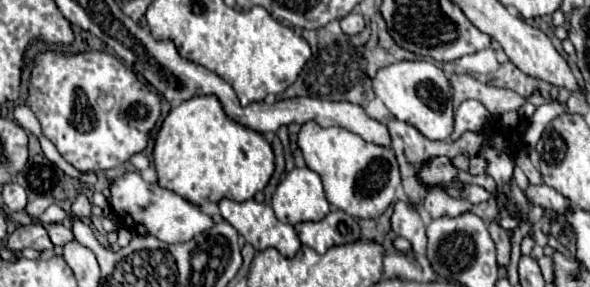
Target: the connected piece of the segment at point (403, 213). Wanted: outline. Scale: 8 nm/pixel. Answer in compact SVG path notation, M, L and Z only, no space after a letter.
M398 200L392 214L392 228L398 236L404 236L412 244L414 254L426 256L426 226L420 212L406 200Z

